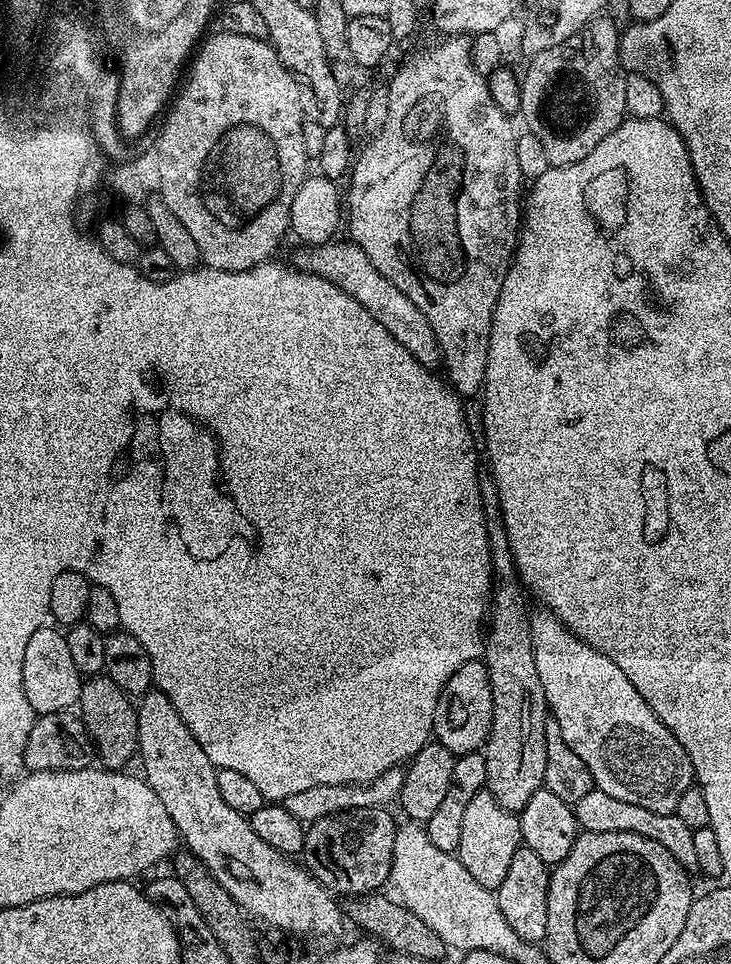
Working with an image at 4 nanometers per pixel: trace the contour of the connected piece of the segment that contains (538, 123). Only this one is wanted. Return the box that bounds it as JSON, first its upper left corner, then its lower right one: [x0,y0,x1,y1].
[519,18,628,167]

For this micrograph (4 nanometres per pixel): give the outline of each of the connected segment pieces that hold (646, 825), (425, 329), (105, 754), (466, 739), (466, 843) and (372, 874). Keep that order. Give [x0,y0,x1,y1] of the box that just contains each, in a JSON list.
[[574,787,698,874],[295,238,442,369],[78,674,138,770],[432,659,493,757],[455,790,522,889],[303,808,398,898]]

